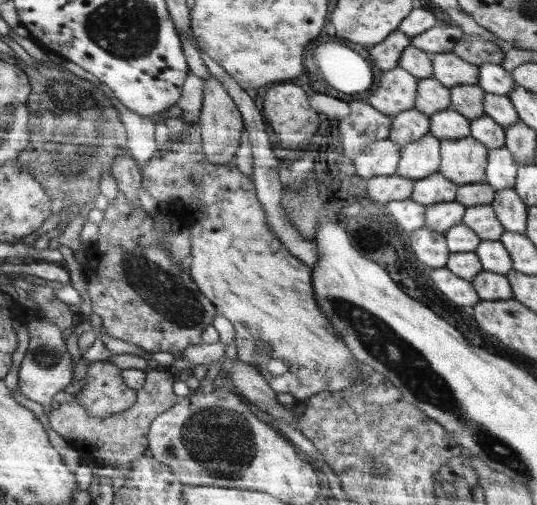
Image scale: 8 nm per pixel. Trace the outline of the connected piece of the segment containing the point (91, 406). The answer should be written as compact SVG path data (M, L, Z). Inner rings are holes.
M108 360L92 362L85 378L87 383L79 391L77 402L82 404L90 415L98 416L101 420L113 413L129 410L137 400L137 391L126 385L121 368Z

